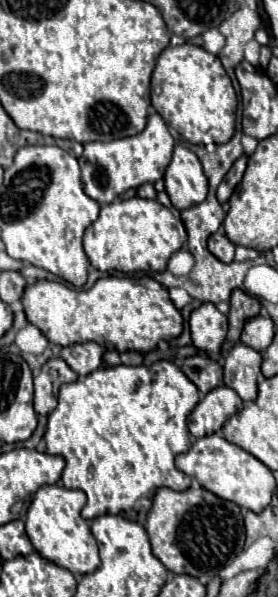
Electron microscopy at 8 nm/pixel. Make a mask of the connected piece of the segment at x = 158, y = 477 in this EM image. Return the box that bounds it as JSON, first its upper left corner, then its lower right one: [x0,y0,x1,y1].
[45,361,199,525]

